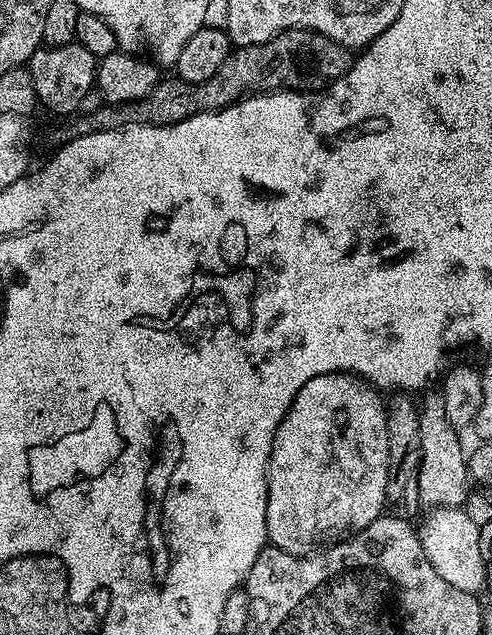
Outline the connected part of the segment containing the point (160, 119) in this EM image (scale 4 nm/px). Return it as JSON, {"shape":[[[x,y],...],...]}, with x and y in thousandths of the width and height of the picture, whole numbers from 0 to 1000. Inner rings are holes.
{"shape":[[[585,46],[543,61],[543,68],[476,76],[453,106],[445,106],[445,112],[437,112],[437,118],[429,118],[429,124],[413,131],[380,131],[366,124],[321,126],[299,151],[244,169],[207,164],[207,172],[193,173],[183,184],[150,183],[134,189],[140,191],[134,197],[120,198],[108,216],[116,225],[130,225],[201,203],[248,203],[250,198],[268,195],[346,197],[372,187],[388,187],[388,181],[427,178],[476,165],[492,153],[516,146],[561,146],[567,140],[652,143],[691,124],[715,106],[720,94],[720,85],[711,79],[681,68],[681,61],[665,55],[644,52],[638,46]]]}

